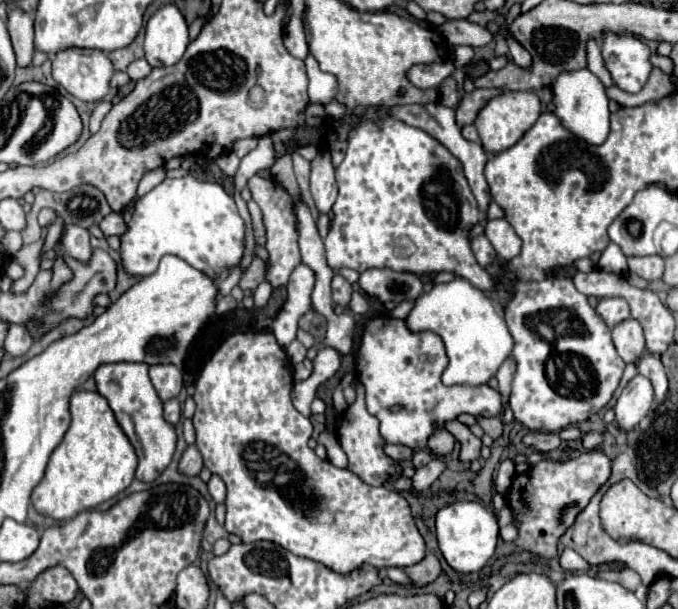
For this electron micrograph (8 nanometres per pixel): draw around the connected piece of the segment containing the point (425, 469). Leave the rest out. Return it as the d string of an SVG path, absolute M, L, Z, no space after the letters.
M435 458L435 460L431 460L427 466L421 466L417 472L415 472L415 476L413 476L413 490L415 492L423 492L423 490L427 490L437 478L439 478L439 474L445 470L445 462L441 460L441 458Z

